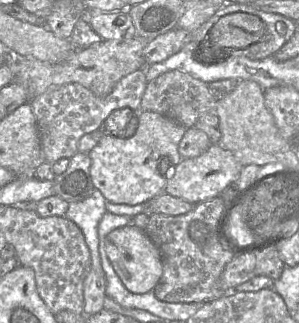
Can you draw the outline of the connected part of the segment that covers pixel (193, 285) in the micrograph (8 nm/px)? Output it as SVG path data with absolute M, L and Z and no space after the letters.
M221 197L197 203L186 214L169 216L154 213L145 228L146 235L161 254L163 273L153 291L155 296L170 303L205 303L221 298L227 292L220 288L220 275L234 258L216 235L216 223L225 201Z

